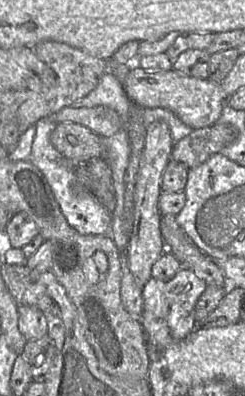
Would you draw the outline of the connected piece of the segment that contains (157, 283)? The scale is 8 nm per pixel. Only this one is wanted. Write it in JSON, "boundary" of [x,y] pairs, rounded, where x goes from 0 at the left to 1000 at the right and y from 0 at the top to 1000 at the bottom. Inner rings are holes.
{"boundary":[[[739,677],[686,710],[616,702],[584,725],[584,803],[600,813],[669,808],[714,861],[751,859],[804,826],[796,780],[820,745],[841,732],[845,715],[784,682]]]}

